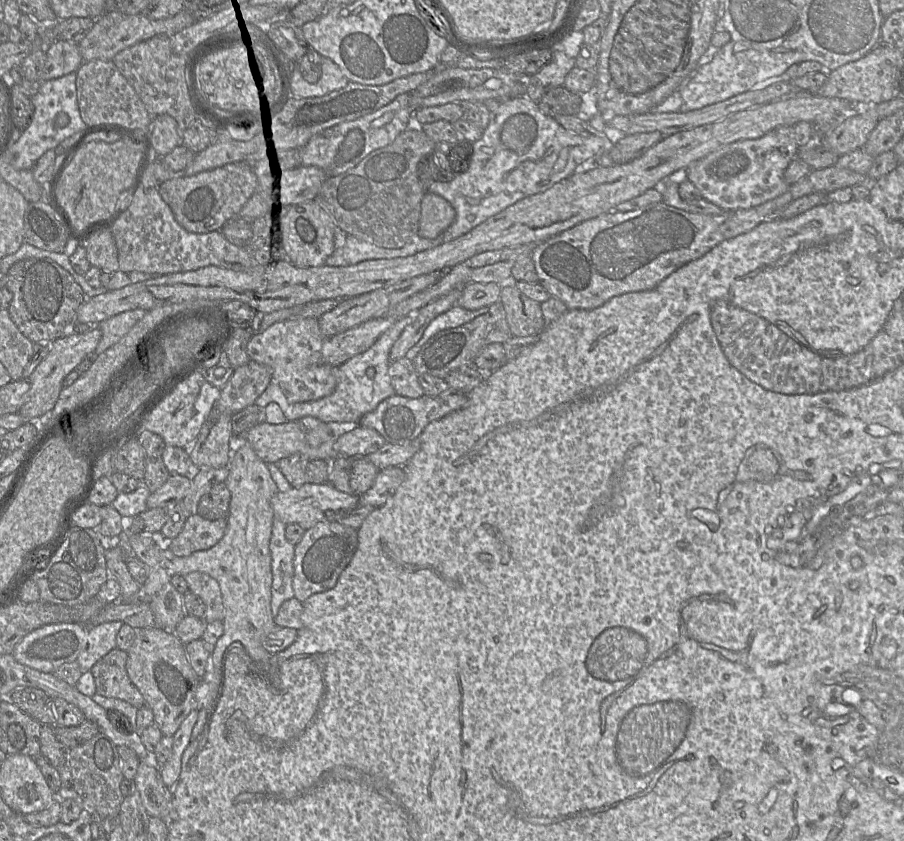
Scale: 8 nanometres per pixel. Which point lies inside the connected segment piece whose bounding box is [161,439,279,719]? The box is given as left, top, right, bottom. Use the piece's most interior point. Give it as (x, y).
(241, 561)

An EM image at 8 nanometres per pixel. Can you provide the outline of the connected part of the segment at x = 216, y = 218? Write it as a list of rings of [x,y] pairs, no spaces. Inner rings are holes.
[[[246,161],[229,163],[193,176],[177,176],[158,187],[175,220],[192,233],[220,231],[227,221],[237,217],[257,189],[257,176]]]

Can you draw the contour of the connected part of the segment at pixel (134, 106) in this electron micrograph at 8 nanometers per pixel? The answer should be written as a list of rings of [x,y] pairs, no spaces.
[[[112,61],[83,62],[76,71],[76,96],[82,121],[88,129],[113,127],[148,141],[152,116]]]

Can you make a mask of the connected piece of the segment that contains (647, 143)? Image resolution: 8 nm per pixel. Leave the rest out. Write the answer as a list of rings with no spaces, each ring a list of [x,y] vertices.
[[[656,131],[627,135],[614,144],[609,151],[609,156],[615,164],[629,162],[641,156],[666,136],[669,135],[664,136]]]

